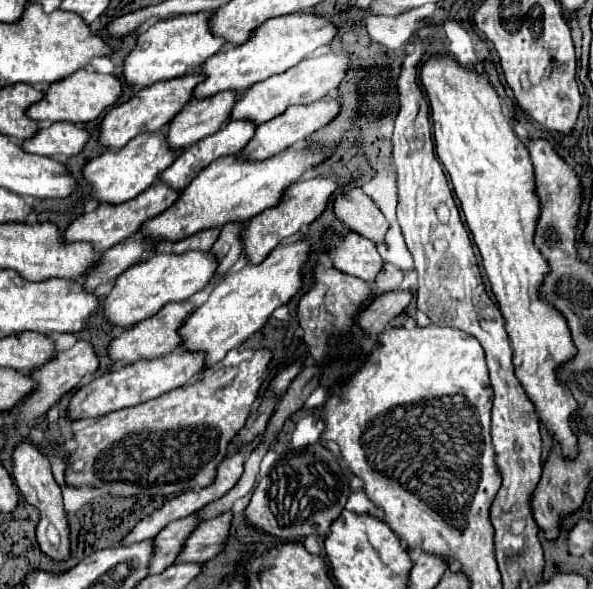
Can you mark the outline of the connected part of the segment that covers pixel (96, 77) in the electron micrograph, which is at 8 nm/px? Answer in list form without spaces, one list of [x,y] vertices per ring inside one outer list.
[[[80,70],[80,72],[74,72],[68,80],[60,80],[60,84],[50,84],[44,100],[28,108],[28,116],[38,122],[44,122],[44,120],[72,122],[72,124],[84,126],[86,122],[96,120],[102,112],[112,108],[120,100],[120,96],[122,96],[122,82],[116,76]]]

